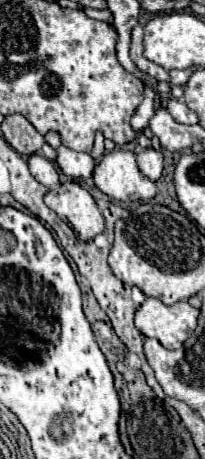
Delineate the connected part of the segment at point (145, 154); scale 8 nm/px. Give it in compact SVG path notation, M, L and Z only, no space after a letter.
M146 148L136 156L136 162L144 176L148 176L154 182L160 178L162 174L162 154L160 152L156 152L154 148Z

